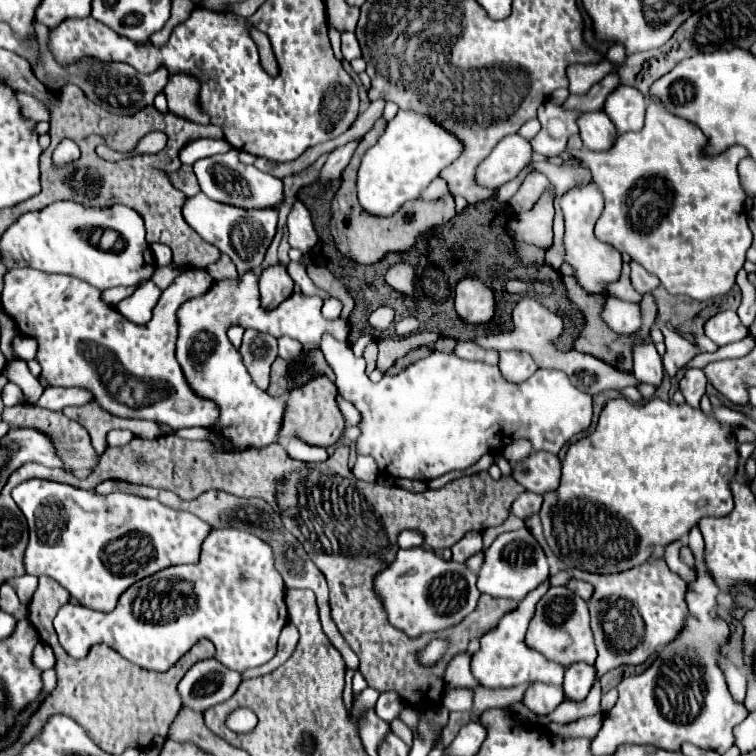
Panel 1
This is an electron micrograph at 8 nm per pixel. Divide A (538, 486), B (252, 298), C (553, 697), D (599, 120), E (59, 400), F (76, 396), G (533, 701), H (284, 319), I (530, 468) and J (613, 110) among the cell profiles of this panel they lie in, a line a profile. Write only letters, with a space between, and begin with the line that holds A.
A I
B H
C G
D
E F
J

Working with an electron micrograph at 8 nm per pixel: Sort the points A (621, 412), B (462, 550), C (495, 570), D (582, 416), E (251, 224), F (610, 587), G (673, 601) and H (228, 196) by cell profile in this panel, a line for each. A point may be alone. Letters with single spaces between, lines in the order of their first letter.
A
B
C
D
E
F G
H

